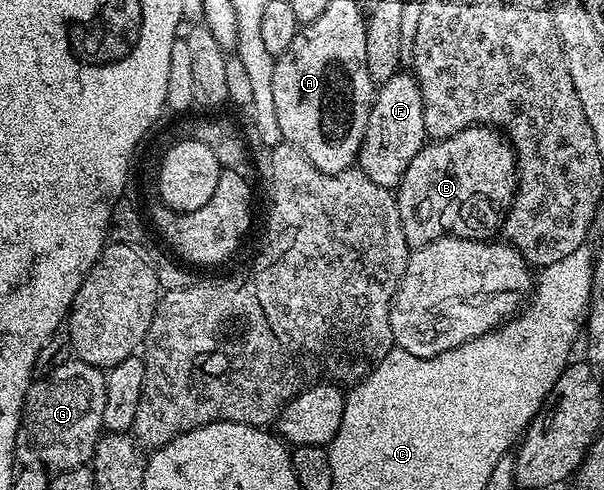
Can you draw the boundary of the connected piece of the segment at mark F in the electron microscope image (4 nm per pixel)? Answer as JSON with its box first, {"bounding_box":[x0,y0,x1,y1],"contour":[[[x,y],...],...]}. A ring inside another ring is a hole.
{"bounding_box":[356,70,427,190],"contour":[[[398,70],[385,84],[376,89],[371,114],[367,118],[367,130],[363,134],[356,167],[371,182],[393,190],[401,183],[411,158],[425,147],[427,137],[423,126],[423,94],[417,79],[409,70]]]}

